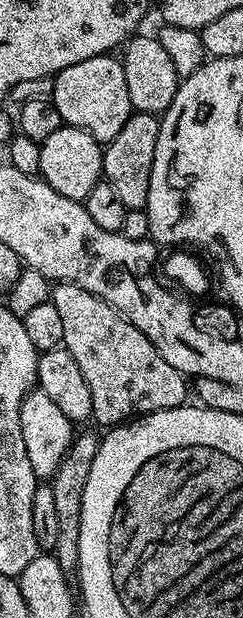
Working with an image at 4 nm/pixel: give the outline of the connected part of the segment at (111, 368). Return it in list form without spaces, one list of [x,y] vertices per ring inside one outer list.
[[[56,283],[50,291],[50,301],[54,309],[58,309],[62,320],[62,344],[64,350],[74,357],[82,378],[90,388],[90,401],[92,402],[92,419],[100,422],[104,429],[111,429],[119,424],[127,423],[139,416],[149,415],[155,411],[175,411],[185,406],[184,398],[189,398],[190,387],[186,384],[185,376],[180,374],[162,353],[144,334],[129,323],[106,301],[102,301],[94,293],[86,293],[73,283]]]

